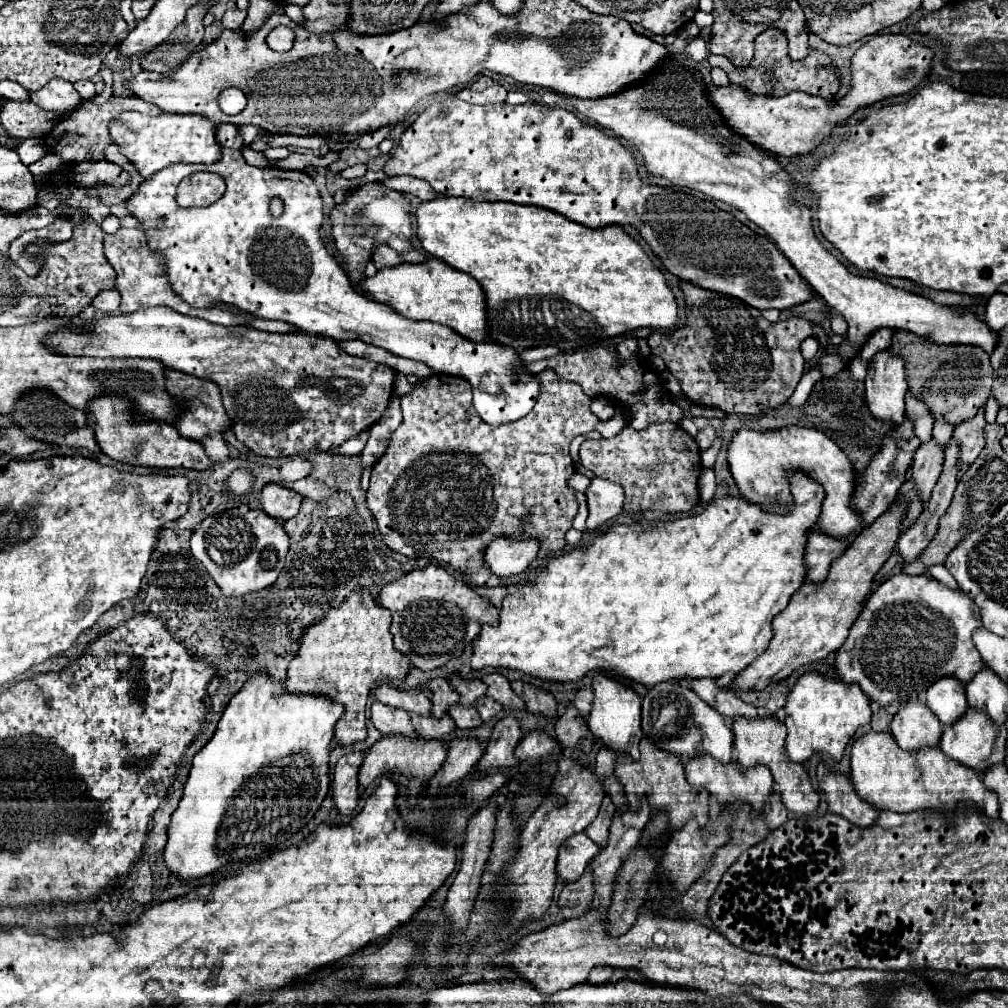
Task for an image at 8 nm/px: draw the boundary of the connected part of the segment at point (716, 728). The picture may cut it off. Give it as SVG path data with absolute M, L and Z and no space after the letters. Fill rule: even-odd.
M659 683L643 697L643 737L655 747L679 757L681 761L711 755L721 763L731 763L733 757L733 731L727 727L725 717L715 713L705 701L701 701L687 685L681 683ZM657 699L661 703L657 717Z

